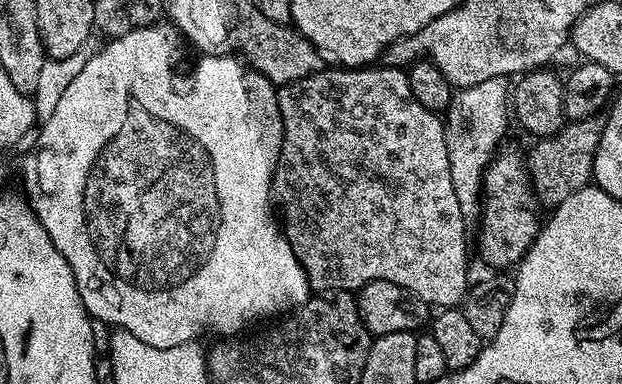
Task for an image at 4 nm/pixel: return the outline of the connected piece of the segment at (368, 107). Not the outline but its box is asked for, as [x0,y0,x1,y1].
[272,65,468,309]

